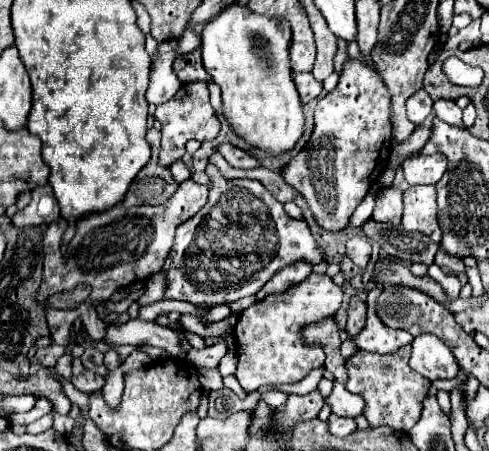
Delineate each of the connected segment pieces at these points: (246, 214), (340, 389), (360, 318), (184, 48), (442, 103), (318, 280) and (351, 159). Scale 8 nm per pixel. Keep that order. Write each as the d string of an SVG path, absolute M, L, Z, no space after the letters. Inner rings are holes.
M207 164L205 172L213 182L209 202L203 212L197 212L193 220L177 228L175 248L163 268L169 278L165 298L217 306L257 294L285 266L303 260L315 266L327 260L323 248L311 236L307 222L291 220L283 204L277 202L259 180L227 180L213 164ZM215 230L219 230L219 236L213 238L215 242L207 240L205 232Z
M335 382L333 392L325 398L325 402L331 406L333 414L337 414L337 416L355 418L355 416L363 414L363 398L347 392L345 386L339 382Z
M353 298L351 300L351 308L349 308L349 320L347 320L347 334L349 334L349 338L355 338L361 330L363 330L363 326L365 326L365 304L361 302L361 300L357 300L357 298Z
M185 30L183 38L179 40L179 46L177 46L177 54L183 54L183 52L191 52L191 50L195 50L199 44L201 44L201 38L199 38L195 32L191 32L191 30Z
M437 100L435 102L435 116L451 126L459 126L459 128L465 128L463 126L463 120L461 120L461 108L453 102L453 100Z
M309 274L301 284L295 284L281 294L265 296L263 300L257 300L253 306L243 310L233 332L240 352L235 376L243 390L255 392L261 386L295 384L311 370L323 366L323 348L307 344L301 338L301 330L309 324L333 318L341 308L341 298L343 290L333 284L327 274Z
M345 66L333 92L315 108L315 130L305 150L285 168L283 178L309 204L315 222L331 232L349 226L349 220L367 196L391 156L391 94L377 72L367 66Z

